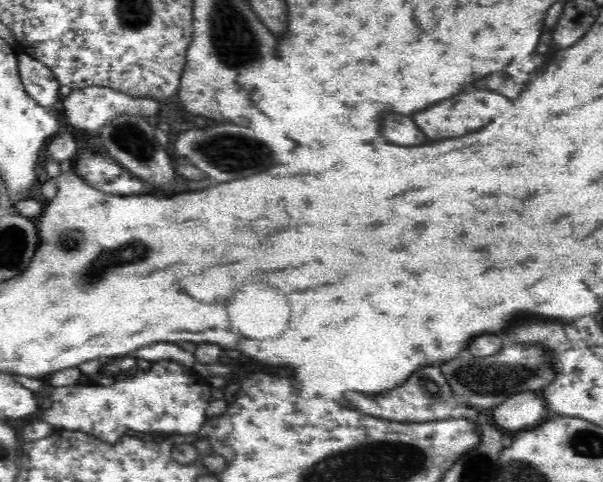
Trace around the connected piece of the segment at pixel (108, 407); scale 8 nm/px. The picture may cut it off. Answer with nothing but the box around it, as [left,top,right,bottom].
[40,359,212,443]

